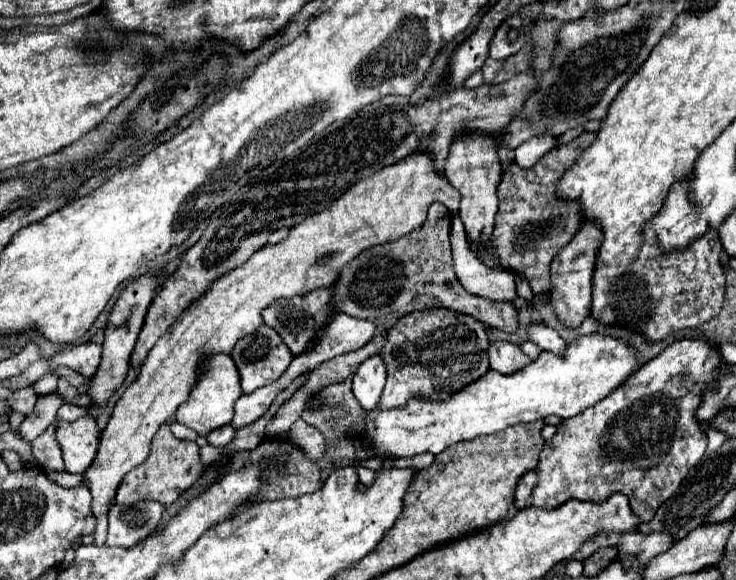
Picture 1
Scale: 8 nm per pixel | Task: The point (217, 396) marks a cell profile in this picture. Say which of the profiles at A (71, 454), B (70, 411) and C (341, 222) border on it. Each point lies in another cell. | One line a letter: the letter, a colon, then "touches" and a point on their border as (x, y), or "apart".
A: apart
B: apart
C: touches (197, 379)

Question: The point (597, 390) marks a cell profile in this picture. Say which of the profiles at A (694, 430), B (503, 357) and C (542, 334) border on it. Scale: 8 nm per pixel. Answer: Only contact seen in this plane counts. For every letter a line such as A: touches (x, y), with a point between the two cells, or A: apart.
A: touches (604, 398)
B: touches (509, 373)
C: touches (555, 352)

